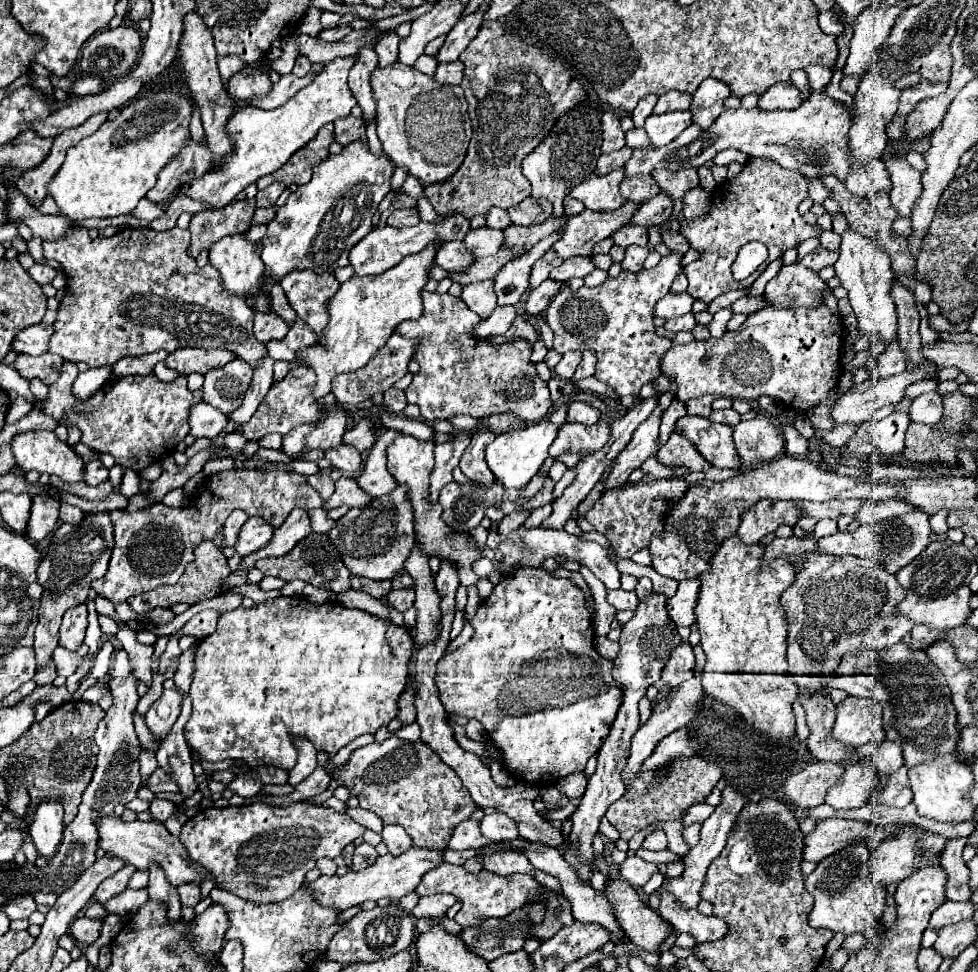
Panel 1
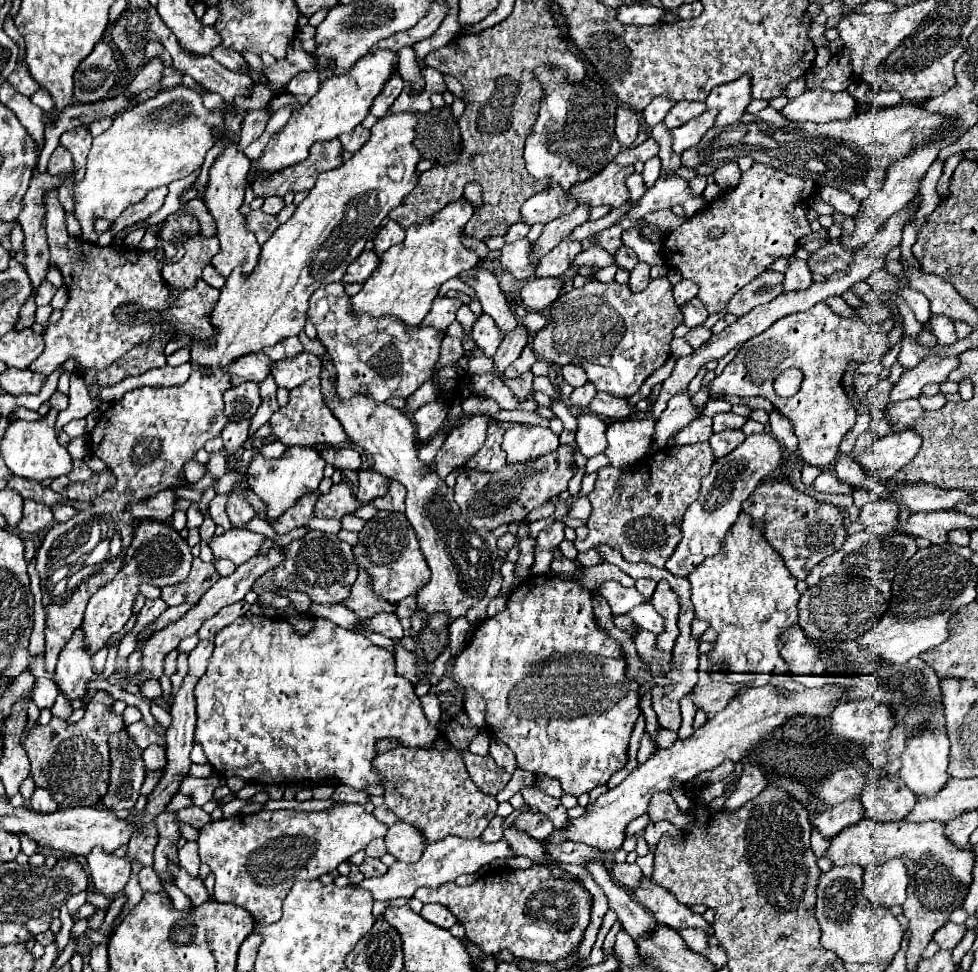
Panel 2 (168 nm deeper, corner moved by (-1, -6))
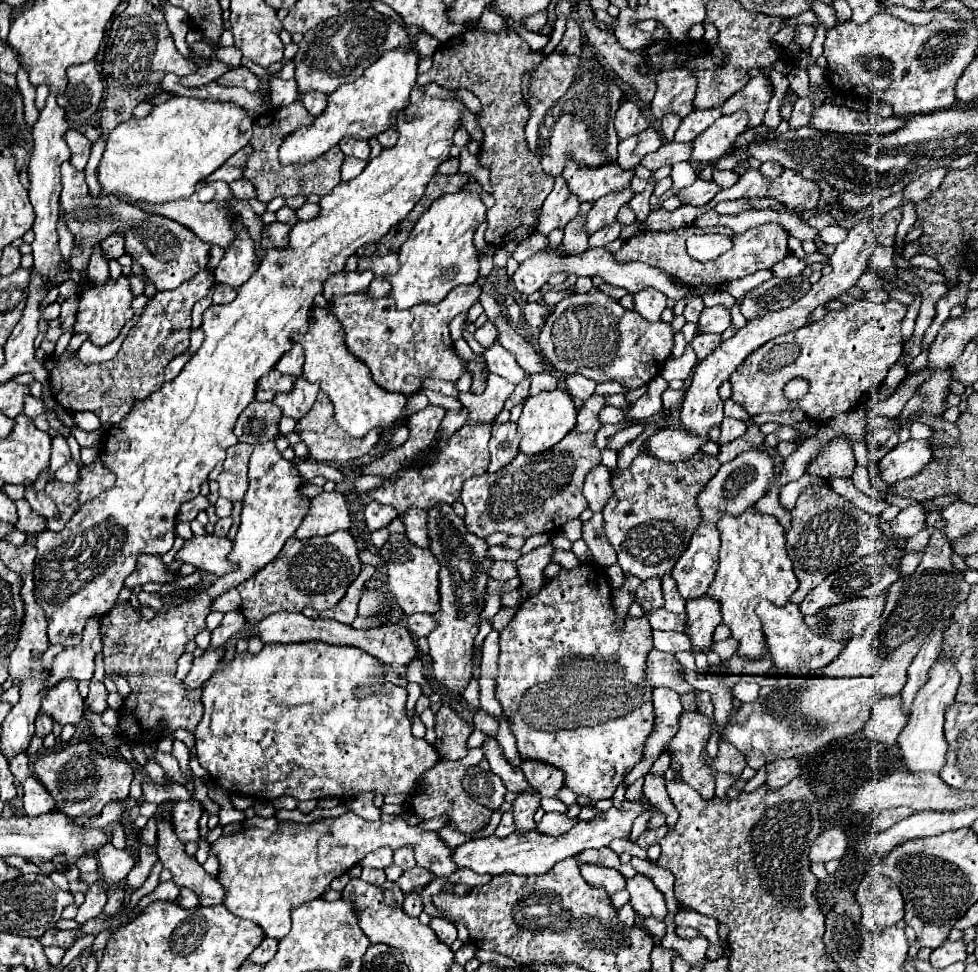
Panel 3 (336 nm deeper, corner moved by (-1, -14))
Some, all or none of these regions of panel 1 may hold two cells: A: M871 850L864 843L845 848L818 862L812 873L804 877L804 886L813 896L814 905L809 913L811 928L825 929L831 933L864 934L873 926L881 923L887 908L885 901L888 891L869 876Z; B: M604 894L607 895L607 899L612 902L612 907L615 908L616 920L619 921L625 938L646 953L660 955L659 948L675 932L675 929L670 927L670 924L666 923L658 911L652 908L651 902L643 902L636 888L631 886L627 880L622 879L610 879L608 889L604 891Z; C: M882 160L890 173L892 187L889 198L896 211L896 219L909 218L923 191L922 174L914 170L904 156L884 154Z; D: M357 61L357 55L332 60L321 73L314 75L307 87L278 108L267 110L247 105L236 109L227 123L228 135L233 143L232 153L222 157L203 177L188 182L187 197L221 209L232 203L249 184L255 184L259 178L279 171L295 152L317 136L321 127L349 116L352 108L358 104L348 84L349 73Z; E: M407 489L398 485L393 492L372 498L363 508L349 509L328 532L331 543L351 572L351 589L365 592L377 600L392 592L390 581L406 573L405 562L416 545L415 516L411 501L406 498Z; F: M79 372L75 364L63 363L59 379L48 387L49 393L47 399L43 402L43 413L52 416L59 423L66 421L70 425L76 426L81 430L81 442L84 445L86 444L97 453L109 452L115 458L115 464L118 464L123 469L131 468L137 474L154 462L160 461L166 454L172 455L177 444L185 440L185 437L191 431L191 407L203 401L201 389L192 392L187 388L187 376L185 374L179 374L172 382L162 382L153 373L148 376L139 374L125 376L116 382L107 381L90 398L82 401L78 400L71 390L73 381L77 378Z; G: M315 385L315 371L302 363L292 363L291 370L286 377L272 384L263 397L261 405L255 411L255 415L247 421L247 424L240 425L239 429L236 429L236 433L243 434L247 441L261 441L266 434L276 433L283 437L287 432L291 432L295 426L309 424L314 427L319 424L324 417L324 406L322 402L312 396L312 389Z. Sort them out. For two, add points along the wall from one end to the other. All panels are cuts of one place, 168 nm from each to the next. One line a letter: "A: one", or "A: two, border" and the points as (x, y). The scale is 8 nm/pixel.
A: one
B: one
C: one
D: one
E: two, border (351, 575), (360, 575), (376, 580), (386, 579), (389, 581)
F: one
G: one

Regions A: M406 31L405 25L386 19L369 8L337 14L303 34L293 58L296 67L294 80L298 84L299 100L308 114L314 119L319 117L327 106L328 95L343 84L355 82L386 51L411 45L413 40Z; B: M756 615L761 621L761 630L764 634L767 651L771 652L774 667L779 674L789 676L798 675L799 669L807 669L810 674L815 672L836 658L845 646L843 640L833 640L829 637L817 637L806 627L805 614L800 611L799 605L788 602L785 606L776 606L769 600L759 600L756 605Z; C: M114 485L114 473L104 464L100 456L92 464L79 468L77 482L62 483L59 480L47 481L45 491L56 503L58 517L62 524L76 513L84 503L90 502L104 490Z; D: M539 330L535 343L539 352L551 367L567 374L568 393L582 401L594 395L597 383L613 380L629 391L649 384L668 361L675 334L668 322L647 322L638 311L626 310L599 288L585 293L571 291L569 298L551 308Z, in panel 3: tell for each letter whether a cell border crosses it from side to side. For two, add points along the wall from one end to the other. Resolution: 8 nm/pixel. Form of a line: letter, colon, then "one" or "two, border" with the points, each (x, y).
A: two, border (327, 95), (320, 92), (306, 92), (300, 96)
B: one
C: one
D: two, border (567, 375), (572, 373), (581, 374), (590, 377), (596, 383)

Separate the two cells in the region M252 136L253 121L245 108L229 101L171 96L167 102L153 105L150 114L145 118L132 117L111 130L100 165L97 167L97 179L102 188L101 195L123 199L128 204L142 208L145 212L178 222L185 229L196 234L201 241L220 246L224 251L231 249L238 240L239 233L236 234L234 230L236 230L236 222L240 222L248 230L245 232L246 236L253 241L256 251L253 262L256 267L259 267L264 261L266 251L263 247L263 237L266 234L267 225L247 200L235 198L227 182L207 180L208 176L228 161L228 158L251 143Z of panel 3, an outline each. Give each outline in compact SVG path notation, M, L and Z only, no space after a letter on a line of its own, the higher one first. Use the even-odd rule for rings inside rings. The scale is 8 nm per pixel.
M171 96L167 102L153 105L145 118L130 118L112 129L106 149L97 167L97 179L103 197L135 198L150 204L162 204L190 198L198 182L207 180L228 158L251 143L253 121L245 108L229 101Z
M205 180L198 182L194 189L194 193L190 198L185 198L178 201L165 202L162 204L150 204L149 202L139 201L135 198L125 197L125 202L142 208L145 212L164 216L172 221L178 222L185 229L192 231L201 241L210 242L212 245L224 248L224 251L231 249L239 233L236 234L236 222L240 222L248 232L246 236L253 241L253 246L256 251L255 259L253 259L256 267L263 263L266 249L263 247L263 237L266 234L267 225L261 220L258 213L253 210L247 200L238 200L230 191L230 185L224 181L211 182Z

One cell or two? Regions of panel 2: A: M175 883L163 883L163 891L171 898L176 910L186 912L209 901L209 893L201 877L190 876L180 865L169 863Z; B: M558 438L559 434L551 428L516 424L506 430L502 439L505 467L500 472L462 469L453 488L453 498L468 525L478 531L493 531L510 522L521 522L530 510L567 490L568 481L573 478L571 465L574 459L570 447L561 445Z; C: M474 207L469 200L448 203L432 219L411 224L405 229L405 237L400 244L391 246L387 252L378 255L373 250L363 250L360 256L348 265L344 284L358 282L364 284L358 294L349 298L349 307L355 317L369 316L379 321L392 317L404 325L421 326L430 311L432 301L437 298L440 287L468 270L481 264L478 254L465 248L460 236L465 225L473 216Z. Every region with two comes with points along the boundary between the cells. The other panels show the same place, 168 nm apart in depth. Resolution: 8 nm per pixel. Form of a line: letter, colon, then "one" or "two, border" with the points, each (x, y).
A: two, border (175, 883), (185, 895), (192, 906)
B: two, border (560, 444), (550, 453), (530, 463), (519, 464), (515, 467), (505, 465)
C: two, border (381, 255), (377, 268), (363, 283)

